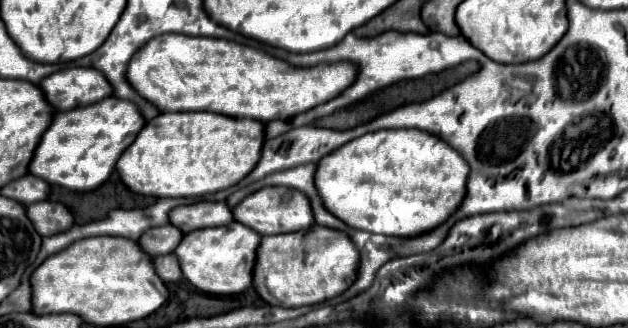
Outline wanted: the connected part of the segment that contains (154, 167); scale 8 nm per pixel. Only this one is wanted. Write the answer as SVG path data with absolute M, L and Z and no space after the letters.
M161 113L151 119L135 143L117 161L123 183L141 195L203 197L239 183L259 161L265 123L223 117L219 113Z

